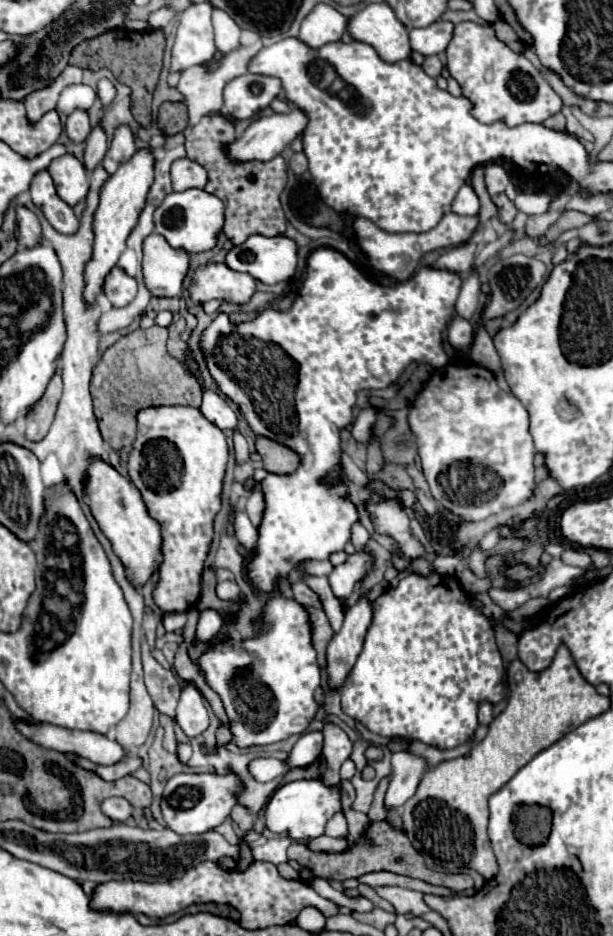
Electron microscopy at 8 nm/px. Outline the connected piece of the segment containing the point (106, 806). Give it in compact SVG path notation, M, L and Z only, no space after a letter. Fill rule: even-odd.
M105 798L101 802L101 810L113 822L125 822L133 814L133 806L129 806L129 802L125 802L125 798Z

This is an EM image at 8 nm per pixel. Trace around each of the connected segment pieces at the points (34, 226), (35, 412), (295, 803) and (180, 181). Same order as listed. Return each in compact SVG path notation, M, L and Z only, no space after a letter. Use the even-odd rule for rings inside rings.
M17 206L17 242L21 248L33 248L41 240L39 218L25 206Z
M55 376L55 378L51 378L43 398L37 402L37 406L33 406L33 410L27 416L27 430L25 430L27 440L39 442L47 436L59 398L61 398L61 378Z
M299 780L275 790L265 808L265 822L273 834L289 834L293 840L305 840L315 838L315 826L325 826L325 822L339 810L339 786L327 788L321 780Z
M179 158L171 164L171 184L175 192L183 192L189 188L203 188L205 182L207 182L207 172L201 164L189 158Z

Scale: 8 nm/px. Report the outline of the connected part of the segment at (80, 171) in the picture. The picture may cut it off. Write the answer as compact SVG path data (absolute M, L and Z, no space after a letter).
M73 154L55 158L49 164L47 172L51 174L57 194L63 202L67 202L69 206L75 206L77 202L85 200L89 192L89 178L83 164Z

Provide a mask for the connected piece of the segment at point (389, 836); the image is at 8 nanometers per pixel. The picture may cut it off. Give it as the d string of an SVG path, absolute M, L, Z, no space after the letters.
M387 820L381 822L373 822L367 826L367 830L361 834L361 838L347 850L343 852L315 852L311 850L305 842L299 844L291 844L287 850L287 856L291 860L295 860L299 866L307 866L309 870L313 870L313 874L317 878L325 878L325 880L347 880L347 878L359 878L363 874L369 872L379 872L379 870L387 870L387 872L395 872L395 874L403 874L403 876L411 876L411 878L421 878L429 884L437 884L437 886L447 886L453 892L463 892L467 888L473 888L473 880L469 874L439 874L433 872L425 866L425 860L421 858L421 854L417 854L417 850L411 846L407 834L403 830L393 828Z

